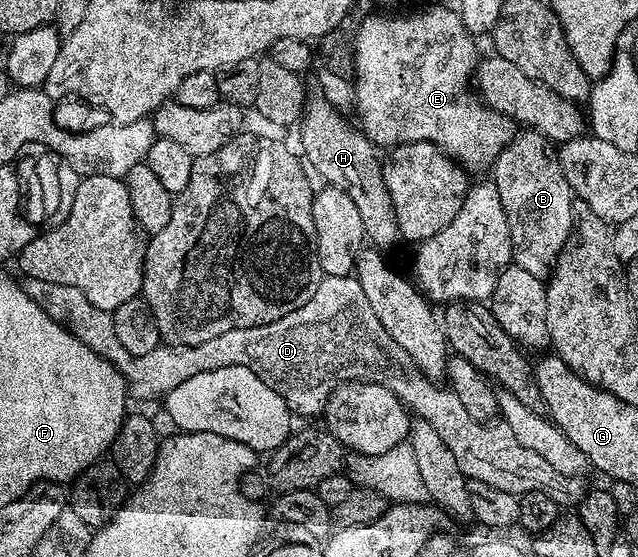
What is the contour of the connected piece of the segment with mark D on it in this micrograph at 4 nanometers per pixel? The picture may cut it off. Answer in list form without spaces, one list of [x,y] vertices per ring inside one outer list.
[[[355,276],[322,277],[319,288],[315,288],[315,296],[311,296],[307,304],[295,308],[295,312],[287,312],[287,316],[271,324],[235,328],[194,346],[162,344],[147,352],[147,356],[131,356],[131,352],[119,344],[119,336],[115,336],[112,313],[95,308],[79,288],[67,288],[67,284],[51,284],[51,280],[34,278],[25,278],[23,285],[27,296],[31,296],[31,300],[35,300],[51,320],[83,340],[91,352],[107,359],[122,374],[132,397],[134,394],[137,398],[161,400],[183,380],[199,376],[199,372],[242,366],[251,368],[251,372],[271,384],[294,415],[320,415],[335,387],[347,382],[378,382],[400,398],[414,415],[435,428],[443,443],[451,448],[456,463],[468,480],[483,480],[483,484],[491,484],[491,488],[499,488],[499,492],[518,496],[532,490],[557,492],[561,486],[559,502],[565,508],[576,507],[587,492],[584,477],[555,472],[543,456],[531,452],[531,448],[523,448],[523,444],[515,440],[515,432],[511,432],[505,422],[479,423],[471,420],[462,401],[451,389],[435,384],[434,379],[419,372],[415,360],[411,360],[411,356],[391,340],[387,328],[379,324],[379,316],[375,316],[367,296],[363,296],[363,284],[359,284]]]

